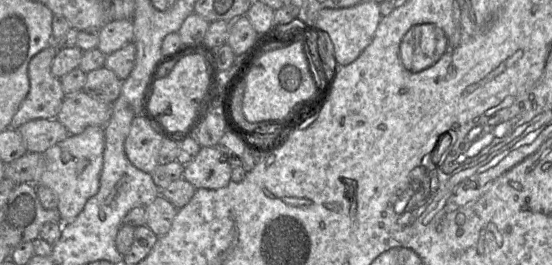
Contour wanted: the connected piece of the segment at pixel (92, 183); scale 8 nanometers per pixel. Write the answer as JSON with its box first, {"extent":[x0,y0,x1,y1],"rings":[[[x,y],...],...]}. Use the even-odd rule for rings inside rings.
{"extent":[37,126,104,224],"rings":[[[89,126],[82,133],[69,135],[43,153],[46,158],[46,168],[37,185],[46,186],[56,193],[57,209],[63,224],[74,220],[83,210],[87,200],[98,192],[104,148],[104,127]]]}

